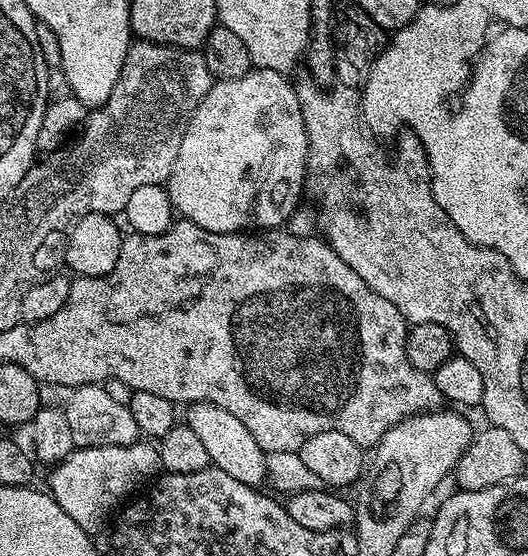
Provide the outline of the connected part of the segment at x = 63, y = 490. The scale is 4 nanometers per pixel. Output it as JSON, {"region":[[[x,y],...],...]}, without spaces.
{"region":[[[142,439],[132,445],[75,447],[64,460],[49,470],[51,473],[48,492],[56,499],[56,503],[60,503],[61,509],[76,522],[76,527],[80,527],[85,533],[97,535],[111,520],[115,510],[131,494],[141,490],[159,472],[159,469],[157,448]]]}

